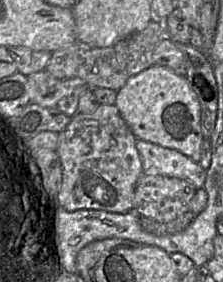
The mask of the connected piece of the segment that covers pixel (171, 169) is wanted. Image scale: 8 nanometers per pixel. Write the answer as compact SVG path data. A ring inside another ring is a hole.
M142 140L136 141L136 149L142 161L143 173L148 175L163 175L173 178L179 178L190 182L196 189L204 187L206 170L201 167L200 163L194 162L179 151L164 148Z

